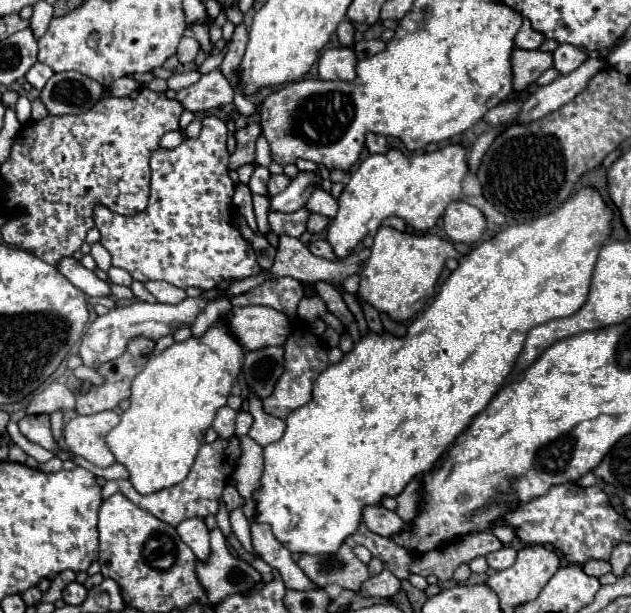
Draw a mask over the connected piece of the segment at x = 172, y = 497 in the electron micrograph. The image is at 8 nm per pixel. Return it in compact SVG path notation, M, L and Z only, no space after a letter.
M231 436L227 440L217 438L215 442L201 446L193 468L191 468L189 476L183 482L179 482L179 484L175 484L171 488L165 488L165 490L159 490L159 492L143 496L143 494L137 494L137 490L133 490L129 480L109 480L103 486L103 498L109 498L113 494L123 494L133 504L137 504L139 508L151 512L155 518L163 520L169 526L177 526L179 522L183 522L187 518L205 518L209 514L217 514L223 488L225 488L227 480L231 478L239 456L241 456L241 446L239 446L239 438L237 436Z

